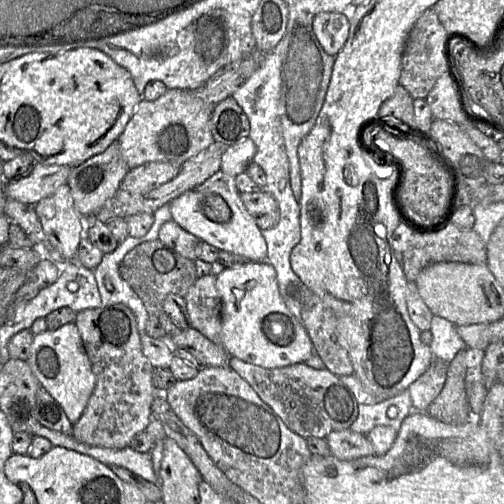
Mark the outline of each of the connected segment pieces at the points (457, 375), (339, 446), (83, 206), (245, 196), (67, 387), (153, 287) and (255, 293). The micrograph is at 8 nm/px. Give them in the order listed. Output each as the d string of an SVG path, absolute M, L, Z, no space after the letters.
M465 348L448 365L447 378L439 395L426 413L446 424L462 425L470 419L470 408L465 390L467 368L481 367L484 351Z
M351 429L332 431L325 438L330 453L340 460L353 460L364 456L375 456L367 435L353 432Z
M117 140L104 152L87 159L78 166L71 167L67 185L70 188L75 209L83 216L94 215L121 188L123 178L129 170Z
M267 191L240 193L240 198L260 230L270 229L278 223L280 217L278 204Z
M75 323L34 335L26 360L33 375L64 410L71 424L78 422L95 387L95 376Z
M159 239L141 243L131 249L121 262L120 274L142 300L148 315L159 316L168 294L184 298L197 280L195 262L187 259Z
M266 260L226 268L216 276L221 298L221 345L230 356L263 368L304 363L314 352L311 339L282 299L274 267Z

